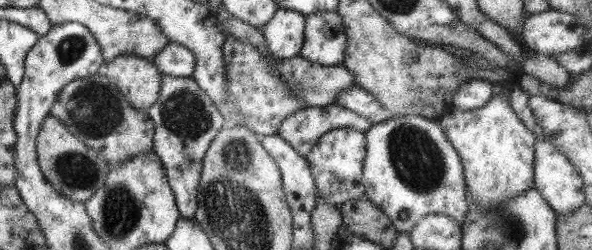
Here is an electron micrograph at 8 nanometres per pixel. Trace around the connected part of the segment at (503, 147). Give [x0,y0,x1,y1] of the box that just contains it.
[438,86,537,208]

